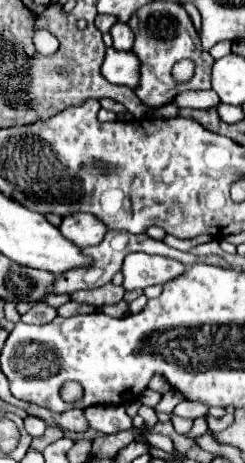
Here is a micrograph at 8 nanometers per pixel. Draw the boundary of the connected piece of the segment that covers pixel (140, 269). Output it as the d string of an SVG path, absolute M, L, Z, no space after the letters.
M132 252L124 258L124 290L142 290L154 284L166 284L176 276L182 276L186 266L174 258L152 256L142 252Z

